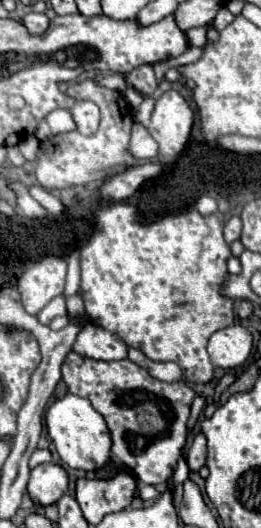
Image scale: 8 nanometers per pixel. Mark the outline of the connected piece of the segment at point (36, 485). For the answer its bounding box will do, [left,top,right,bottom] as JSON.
[27,464,67,506]

